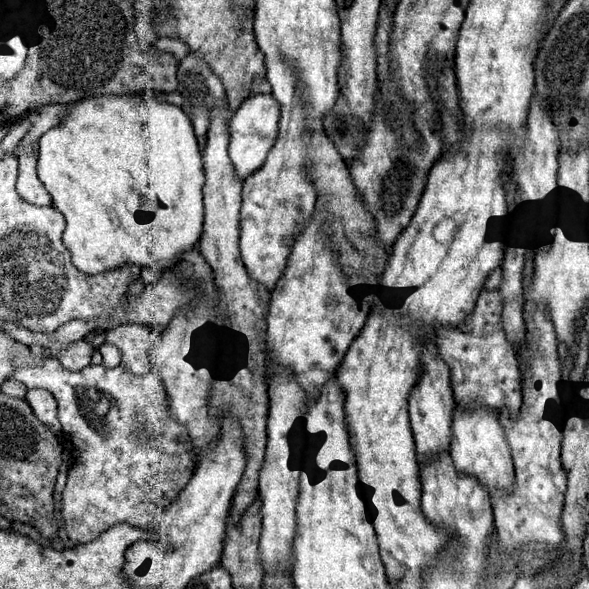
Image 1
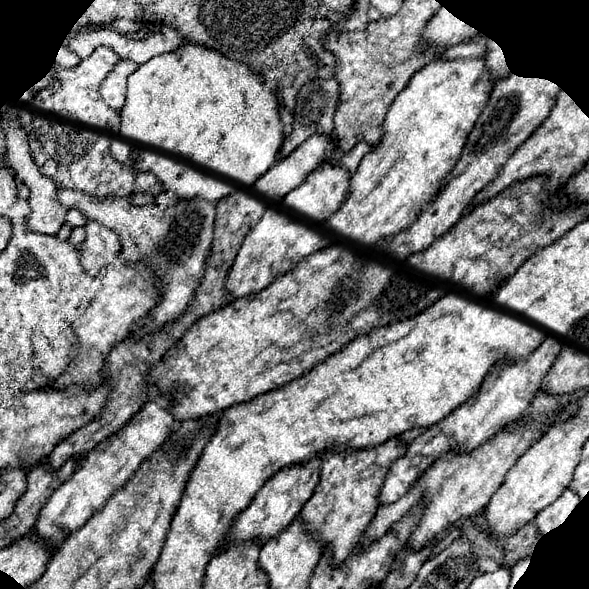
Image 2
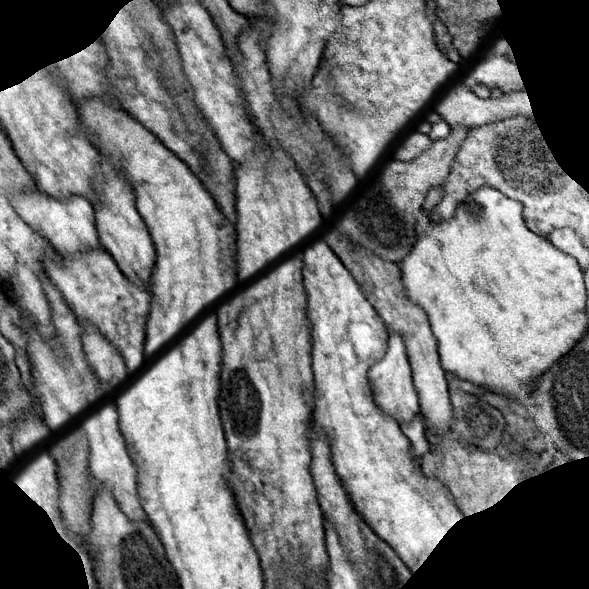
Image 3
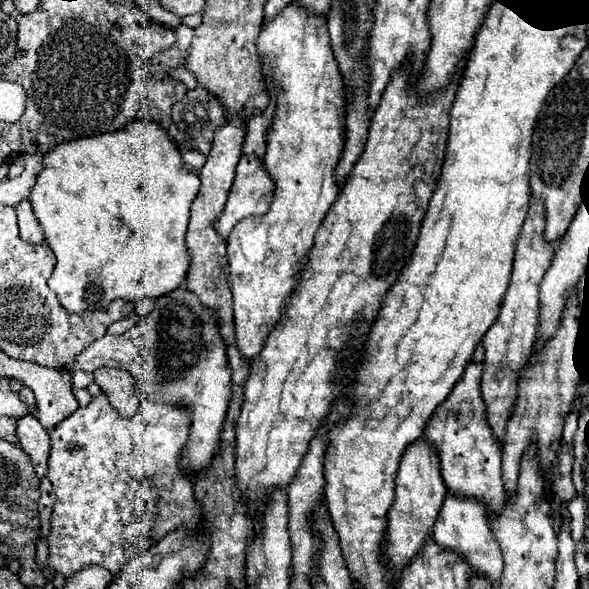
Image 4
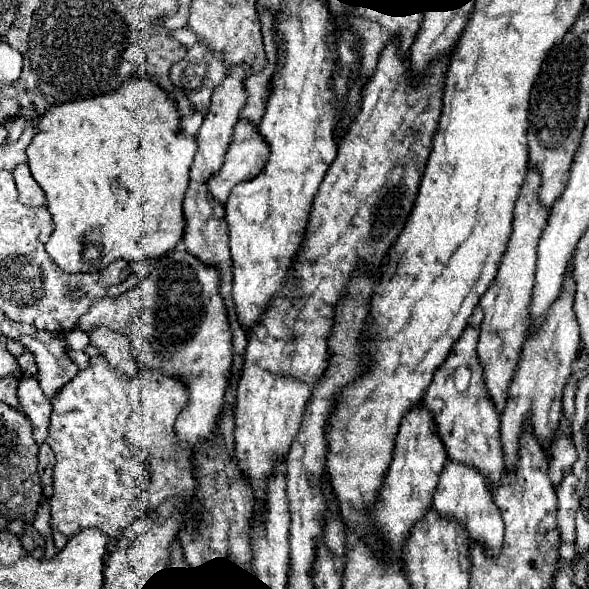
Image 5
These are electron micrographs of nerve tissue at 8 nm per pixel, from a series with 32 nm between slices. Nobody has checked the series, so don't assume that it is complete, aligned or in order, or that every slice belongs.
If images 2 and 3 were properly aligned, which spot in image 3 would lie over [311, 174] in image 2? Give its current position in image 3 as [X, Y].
[418, 393]

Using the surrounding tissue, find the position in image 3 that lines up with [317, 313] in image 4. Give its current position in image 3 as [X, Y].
[271, 308]

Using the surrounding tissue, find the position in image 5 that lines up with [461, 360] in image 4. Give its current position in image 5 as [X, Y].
[460, 321]

